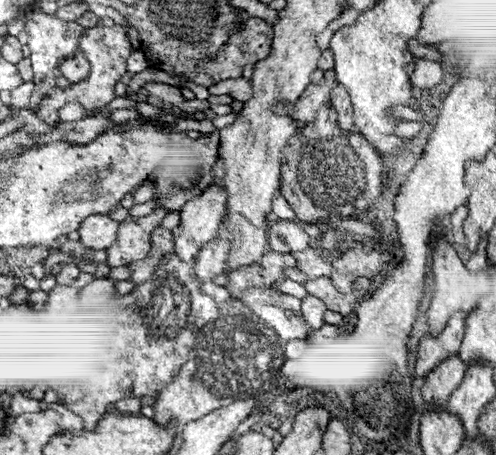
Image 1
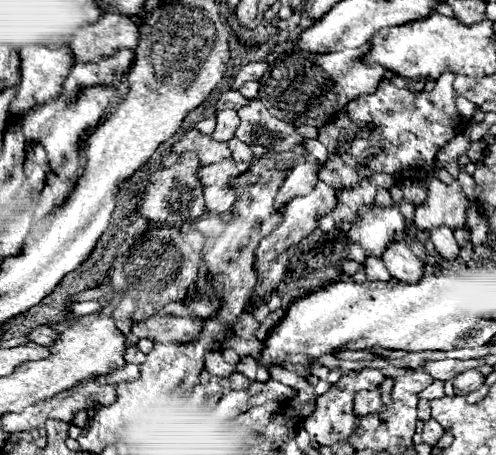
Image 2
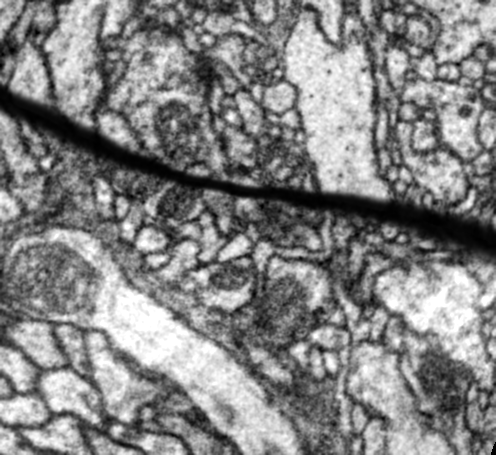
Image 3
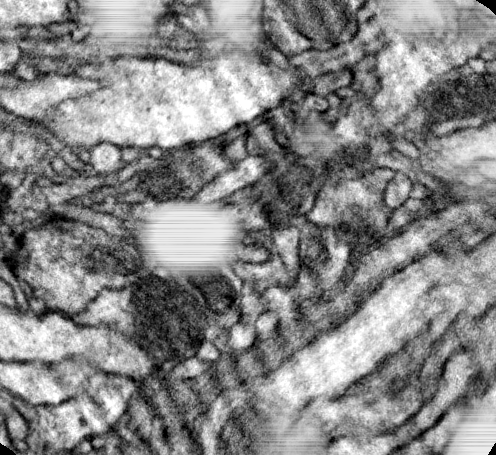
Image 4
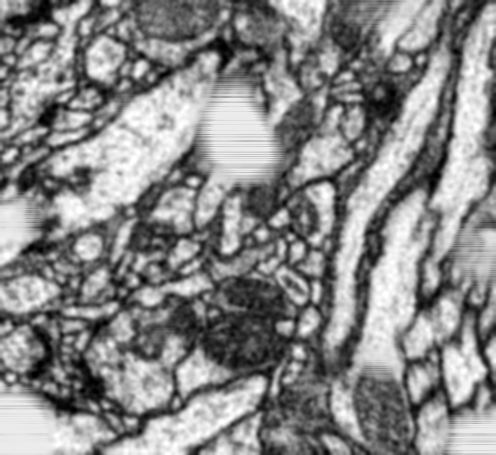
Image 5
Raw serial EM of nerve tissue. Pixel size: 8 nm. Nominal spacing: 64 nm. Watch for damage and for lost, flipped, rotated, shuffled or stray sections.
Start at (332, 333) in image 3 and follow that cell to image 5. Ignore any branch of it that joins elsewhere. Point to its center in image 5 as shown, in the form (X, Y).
(353, 124)

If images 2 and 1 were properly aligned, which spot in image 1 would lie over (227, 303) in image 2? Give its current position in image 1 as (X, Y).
(238, 139)

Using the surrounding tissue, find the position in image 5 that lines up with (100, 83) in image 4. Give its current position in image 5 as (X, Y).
(26, 195)

